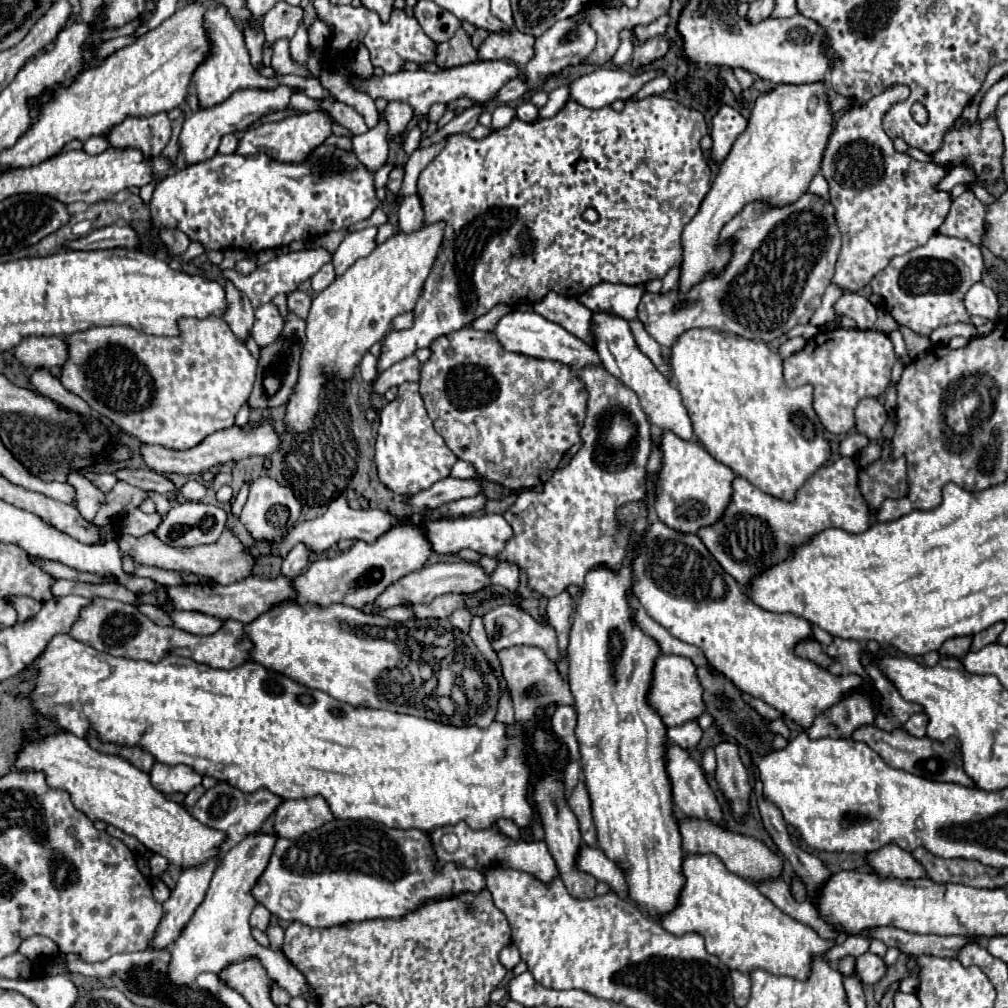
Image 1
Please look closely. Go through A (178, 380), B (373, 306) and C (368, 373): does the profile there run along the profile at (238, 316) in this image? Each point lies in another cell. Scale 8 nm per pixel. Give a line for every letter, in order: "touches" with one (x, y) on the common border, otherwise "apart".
A: touches (232, 331)
B: apart
C: apart

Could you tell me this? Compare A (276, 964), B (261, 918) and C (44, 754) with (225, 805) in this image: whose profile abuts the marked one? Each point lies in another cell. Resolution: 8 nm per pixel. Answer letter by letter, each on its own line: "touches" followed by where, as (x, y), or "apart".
A: touches (239, 842)
B: apart
C: touches (209, 827)

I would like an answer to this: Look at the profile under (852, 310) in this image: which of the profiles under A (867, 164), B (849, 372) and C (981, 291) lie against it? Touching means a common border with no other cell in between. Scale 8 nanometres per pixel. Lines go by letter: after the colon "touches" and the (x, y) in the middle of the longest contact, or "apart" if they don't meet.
A: touches (852, 290)
B: touches (863, 329)
C: apart

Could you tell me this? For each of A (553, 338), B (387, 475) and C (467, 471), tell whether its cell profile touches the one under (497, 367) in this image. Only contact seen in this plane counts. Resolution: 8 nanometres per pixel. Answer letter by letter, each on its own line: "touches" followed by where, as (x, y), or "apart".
A: touches (530, 355)
B: touches (433, 424)
C: touches (470, 462)

